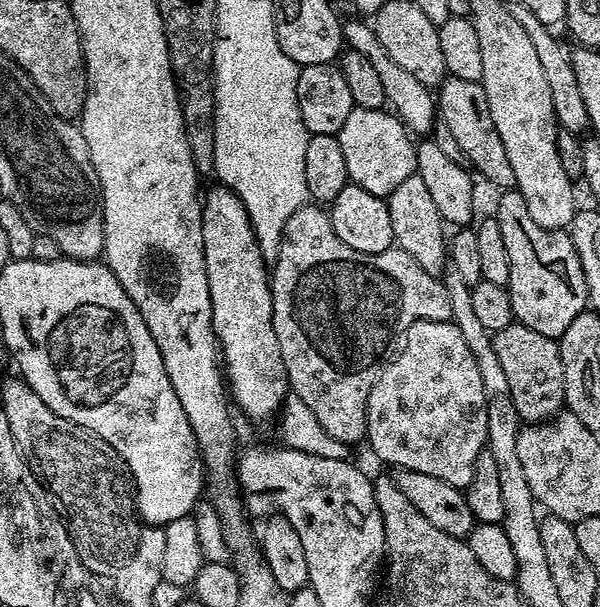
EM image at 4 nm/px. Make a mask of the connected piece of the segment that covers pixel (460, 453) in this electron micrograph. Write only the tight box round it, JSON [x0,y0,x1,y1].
[366,320,487,488]

